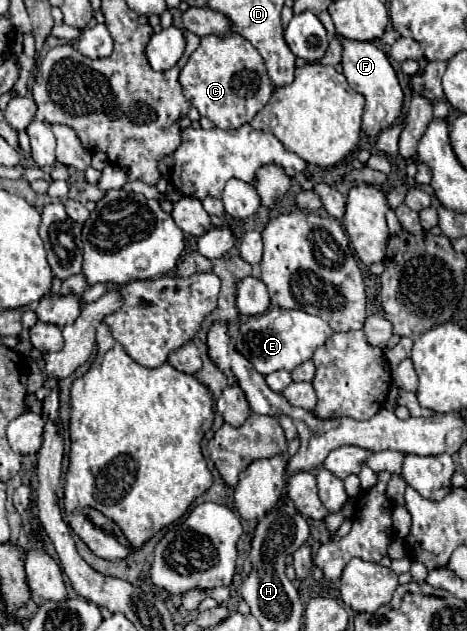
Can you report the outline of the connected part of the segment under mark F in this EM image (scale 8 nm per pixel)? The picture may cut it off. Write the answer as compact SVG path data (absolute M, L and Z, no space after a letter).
M341 36L341 46L343 46L343 60L341 60L343 74L349 86L353 86L367 100L365 112L363 112L363 132L367 136L377 136L381 128L387 128L399 118L401 106L403 106L403 90L399 86L393 66L389 64L387 54L381 48L377 48L377 44L349 40Z

